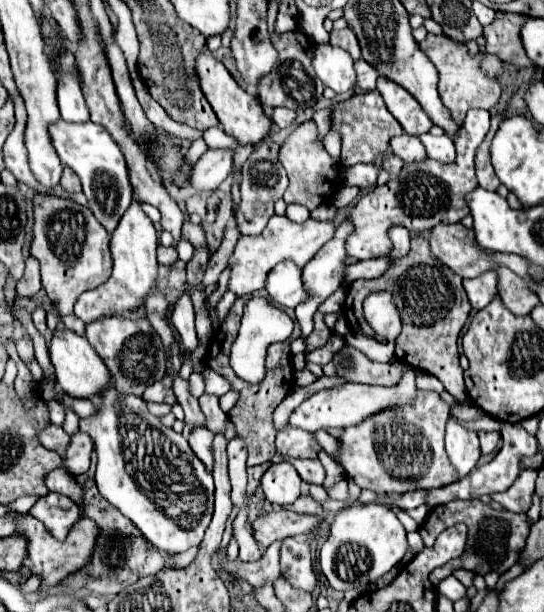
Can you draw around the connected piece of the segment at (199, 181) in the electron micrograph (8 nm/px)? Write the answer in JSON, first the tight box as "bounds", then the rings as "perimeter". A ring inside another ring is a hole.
{"bounds":[190,148,234,190],"perimeter":[[[210,148],[196,162],[190,178],[190,186],[198,190],[216,190],[218,184],[232,172],[234,160],[228,148]]]}

